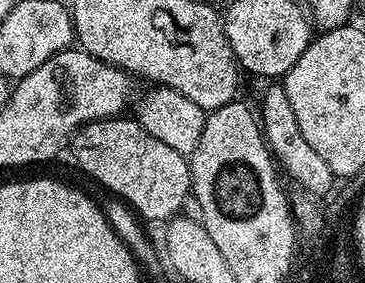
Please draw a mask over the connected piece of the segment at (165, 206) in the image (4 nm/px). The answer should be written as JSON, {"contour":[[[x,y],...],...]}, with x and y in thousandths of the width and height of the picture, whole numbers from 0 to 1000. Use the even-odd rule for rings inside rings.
{"contour":[[[315,413],[236,435],[203,466],[186,534],[203,544],[214,590],[260,633],[304,693],[321,696],[400,774],[463,781],[499,746],[510,700],[526,686],[521,583],[512,551],[416,484],[384,445],[375,417]]]}

